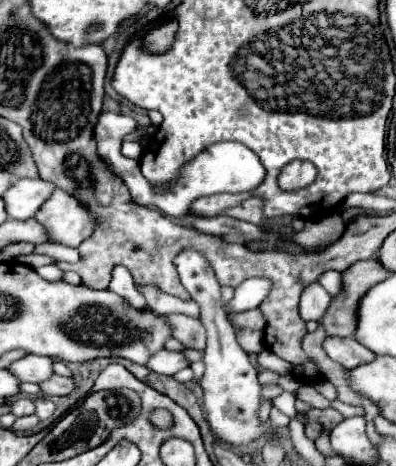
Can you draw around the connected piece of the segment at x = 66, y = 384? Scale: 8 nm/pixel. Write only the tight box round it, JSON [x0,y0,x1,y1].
[41,376,75,396]

